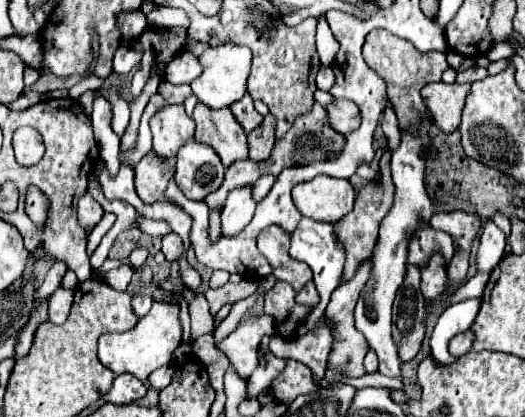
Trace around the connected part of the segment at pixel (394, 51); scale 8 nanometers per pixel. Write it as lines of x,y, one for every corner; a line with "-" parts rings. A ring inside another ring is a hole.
371,30
367,34
363,44
363,58
369,62
369,66
373,66
373,70
377,70
377,74
381,74
381,78
385,78
387,94
395,106
399,122
405,118
405,114
409,114
409,102
413,102
413,106
425,114
425,104
421,102
419,90
429,82
439,82
443,70
447,68
445,52
419,52
409,40
393,36
387,30

